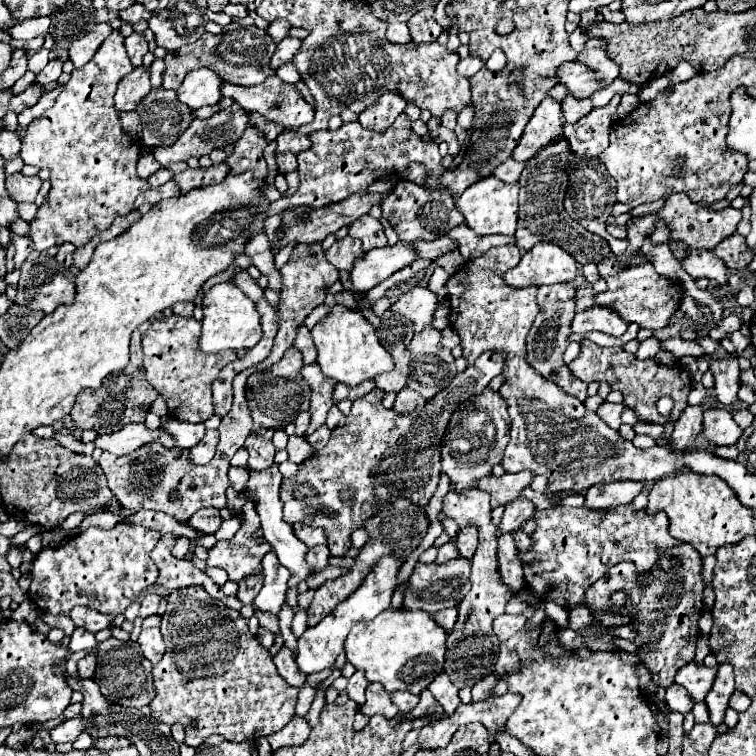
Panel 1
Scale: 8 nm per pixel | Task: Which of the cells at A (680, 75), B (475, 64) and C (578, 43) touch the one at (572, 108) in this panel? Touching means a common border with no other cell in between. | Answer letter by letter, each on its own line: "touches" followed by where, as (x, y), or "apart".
A: apart
B: apart
C: apart

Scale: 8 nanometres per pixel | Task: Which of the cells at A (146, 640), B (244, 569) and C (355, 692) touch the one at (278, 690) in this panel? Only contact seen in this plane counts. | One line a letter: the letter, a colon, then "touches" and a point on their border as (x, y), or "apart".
A: touches (164, 645)
B: apart
C: apart

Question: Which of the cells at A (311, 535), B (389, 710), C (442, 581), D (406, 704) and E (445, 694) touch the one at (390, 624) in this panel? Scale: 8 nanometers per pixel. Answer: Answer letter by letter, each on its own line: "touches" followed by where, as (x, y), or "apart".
A: apart
B: touches (381, 686)
C: touches (418, 609)
D: touches (405, 691)
E: touches (433, 678)

